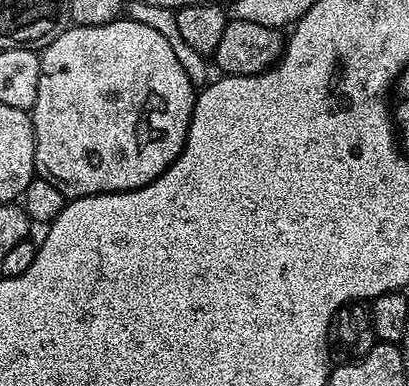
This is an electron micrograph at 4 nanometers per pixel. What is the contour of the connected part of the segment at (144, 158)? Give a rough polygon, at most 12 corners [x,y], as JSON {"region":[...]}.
{"region":[[161,33],[39,55],[39,177],[117,194],[174,164],[197,91]]}

